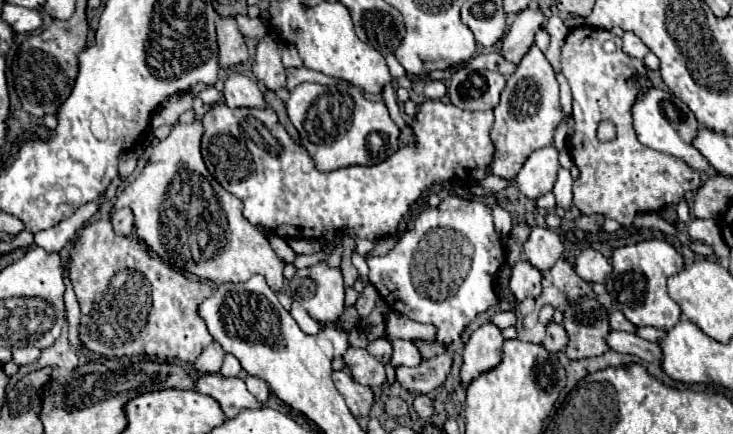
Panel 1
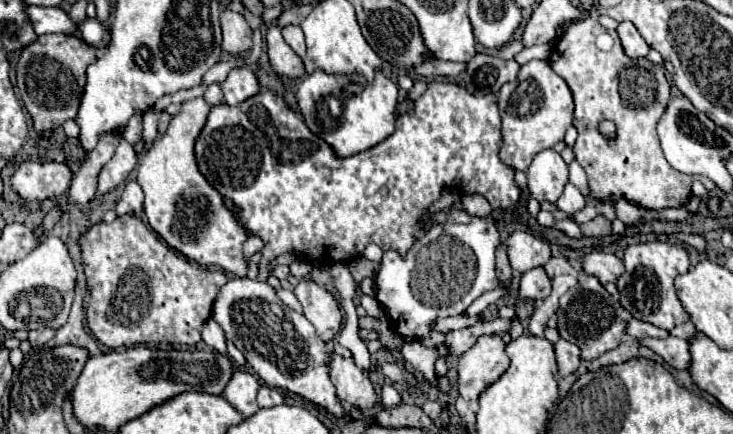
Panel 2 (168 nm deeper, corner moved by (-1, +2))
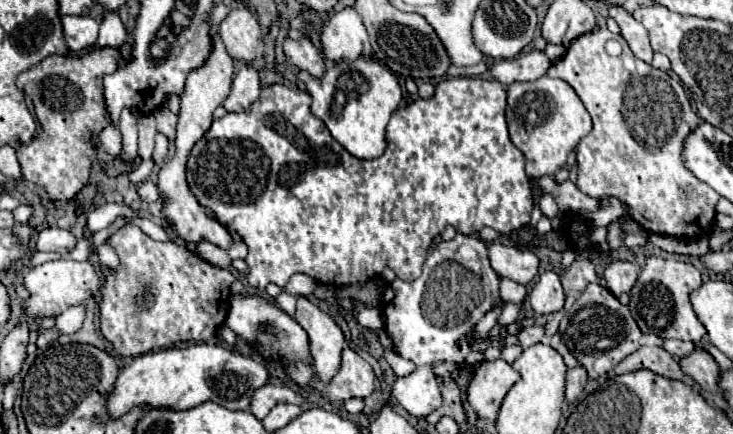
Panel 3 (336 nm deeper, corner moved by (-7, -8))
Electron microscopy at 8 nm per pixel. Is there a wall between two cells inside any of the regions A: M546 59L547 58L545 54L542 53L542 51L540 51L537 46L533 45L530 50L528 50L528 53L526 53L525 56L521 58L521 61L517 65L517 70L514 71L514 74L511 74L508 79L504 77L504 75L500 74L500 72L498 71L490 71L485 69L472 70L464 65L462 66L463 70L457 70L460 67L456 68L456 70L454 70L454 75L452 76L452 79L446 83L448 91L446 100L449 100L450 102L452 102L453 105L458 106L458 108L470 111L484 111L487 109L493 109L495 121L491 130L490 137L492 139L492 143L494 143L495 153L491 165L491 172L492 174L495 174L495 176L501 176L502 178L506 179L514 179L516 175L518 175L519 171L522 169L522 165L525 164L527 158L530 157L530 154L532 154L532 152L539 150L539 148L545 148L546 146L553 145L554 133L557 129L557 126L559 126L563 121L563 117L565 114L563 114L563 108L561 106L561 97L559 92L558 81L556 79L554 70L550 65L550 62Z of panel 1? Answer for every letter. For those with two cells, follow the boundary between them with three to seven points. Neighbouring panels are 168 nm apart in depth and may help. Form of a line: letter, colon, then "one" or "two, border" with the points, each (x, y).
A: two, border (507, 79), (505, 86), (500, 92), (497, 104), (493, 109)

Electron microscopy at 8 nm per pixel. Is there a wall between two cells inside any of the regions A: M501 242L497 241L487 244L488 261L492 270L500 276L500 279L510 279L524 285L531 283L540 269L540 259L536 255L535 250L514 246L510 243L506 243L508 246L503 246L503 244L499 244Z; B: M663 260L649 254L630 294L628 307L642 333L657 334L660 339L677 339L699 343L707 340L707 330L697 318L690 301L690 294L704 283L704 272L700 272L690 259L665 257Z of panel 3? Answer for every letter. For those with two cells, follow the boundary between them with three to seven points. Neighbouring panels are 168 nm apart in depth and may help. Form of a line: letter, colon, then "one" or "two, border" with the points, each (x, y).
A: one
B: one

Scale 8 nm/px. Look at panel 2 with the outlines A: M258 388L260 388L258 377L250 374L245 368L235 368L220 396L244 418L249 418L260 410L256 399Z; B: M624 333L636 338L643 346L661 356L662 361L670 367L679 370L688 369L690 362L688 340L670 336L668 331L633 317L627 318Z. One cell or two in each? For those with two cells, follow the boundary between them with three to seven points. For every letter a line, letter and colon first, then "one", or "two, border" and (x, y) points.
A: one
B: two, border (668, 335), (664, 337), (642, 337), (638, 341)

